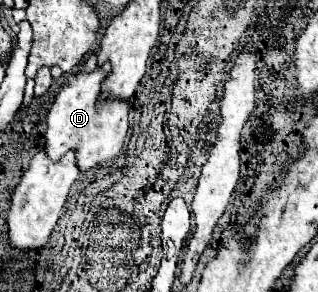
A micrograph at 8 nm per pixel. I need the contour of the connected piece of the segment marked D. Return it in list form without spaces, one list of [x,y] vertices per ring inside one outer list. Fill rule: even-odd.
[[[110,64],[98,66],[92,72],[80,70],[56,96],[48,112],[46,130],[46,154],[52,160],[58,160],[68,150],[76,150],[78,166],[86,172],[104,160],[112,160],[120,152],[128,130],[130,104],[114,98],[100,98],[100,82],[104,82],[108,74]]]

